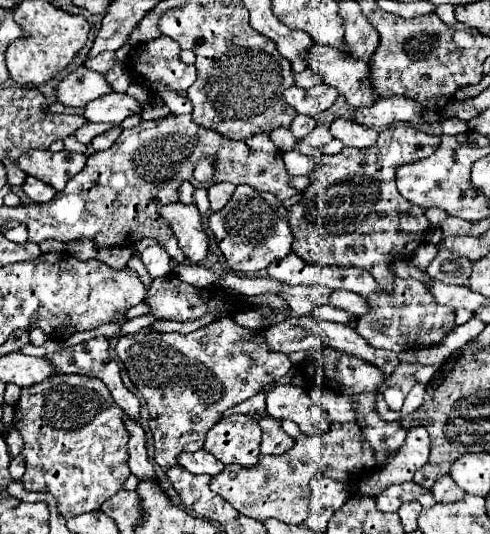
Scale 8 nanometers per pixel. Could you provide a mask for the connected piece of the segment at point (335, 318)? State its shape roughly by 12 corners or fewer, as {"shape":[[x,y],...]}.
{"shape":[[315,306],[311,318],[329,322],[349,322],[355,316],[331,308]]}

